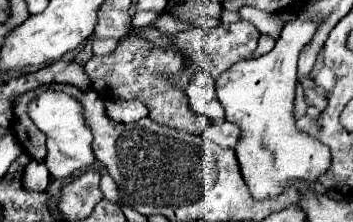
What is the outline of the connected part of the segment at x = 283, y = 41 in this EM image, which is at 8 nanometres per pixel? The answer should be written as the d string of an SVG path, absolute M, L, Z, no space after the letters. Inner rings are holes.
M297 18L289 22L271 52L239 62L217 78L217 98L225 108L227 120L241 126L237 160L255 200L281 194L283 188L291 186L291 180L297 178L315 182L331 164L330 149L297 130L293 118L299 52L311 42L319 26L321 22L317 18Z

